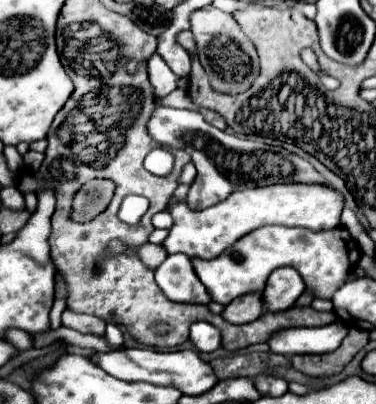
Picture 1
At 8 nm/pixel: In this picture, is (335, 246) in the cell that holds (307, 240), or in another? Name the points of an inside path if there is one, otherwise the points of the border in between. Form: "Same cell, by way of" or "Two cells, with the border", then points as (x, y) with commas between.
Same cell, by way of (322, 247)

